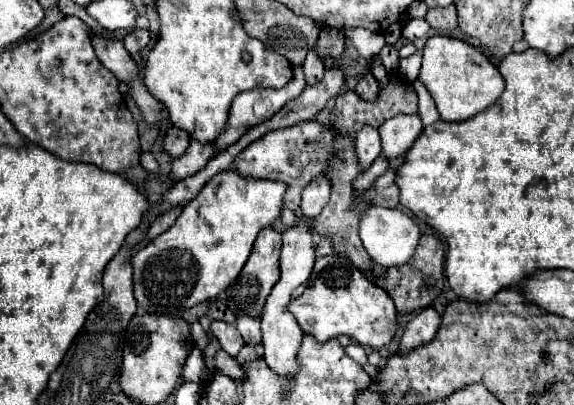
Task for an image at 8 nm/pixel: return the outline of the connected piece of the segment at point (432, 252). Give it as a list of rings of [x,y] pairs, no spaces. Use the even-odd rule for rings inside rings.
[[[421,235],[419,245],[415,249],[415,255],[409,263],[401,267],[389,267],[383,275],[371,273],[369,277],[387,291],[387,295],[393,299],[397,313],[411,313],[423,307],[429,307],[433,299],[443,291],[443,257],[445,257],[445,245],[435,235]]]

